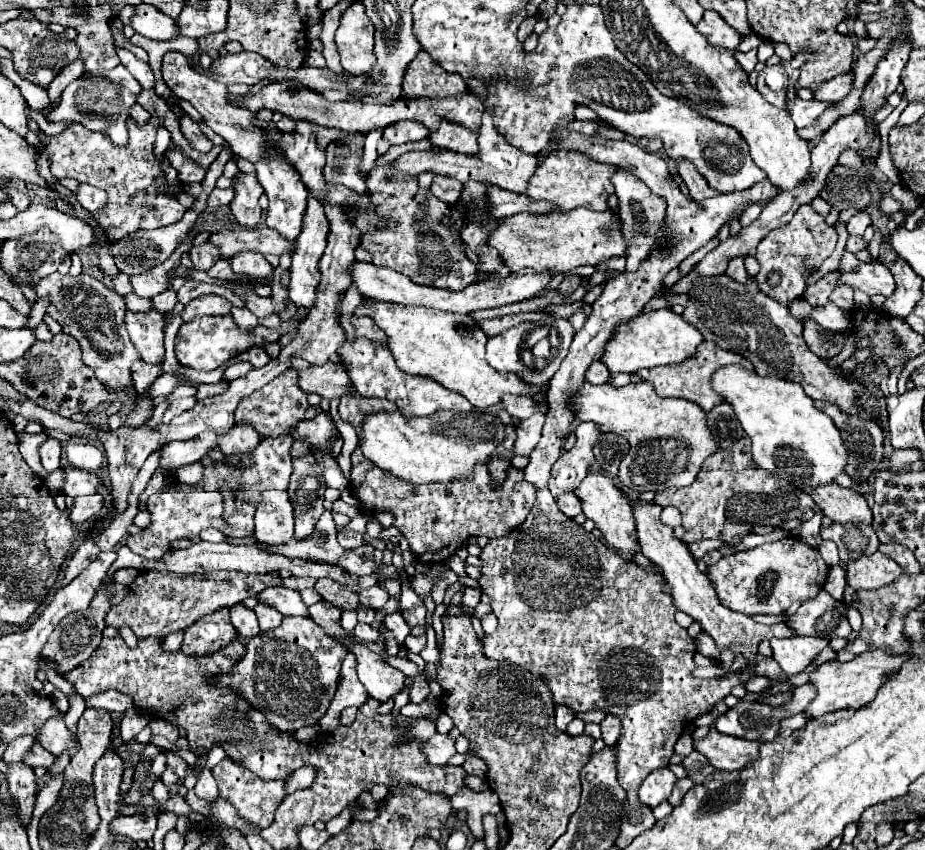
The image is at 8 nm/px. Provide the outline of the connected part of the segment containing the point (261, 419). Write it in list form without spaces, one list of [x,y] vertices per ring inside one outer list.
[[[290,368],[278,378],[274,378],[270,384],[266,384],[264,388],[256,390],[252,396],[242,398],[242,402],[236,408],[236,422],[248,420],[258,430],[260,436],[282,436],[282,434],[290,434],[290,430],[298,426],[298,422],[304,418],[306,408],[308,408],[306,392],[298,388],[298,372]]]

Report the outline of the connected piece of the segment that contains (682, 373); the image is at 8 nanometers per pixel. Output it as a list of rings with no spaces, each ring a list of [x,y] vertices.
[[[702,342],[702,346],[698,346],[698,350],[694,352],[694,358],[688,358],[686,362],[680,362],[680,364],[656,366],[656,368],[650,368],[650,370],[638,370],[636,376],[642,378],[644,382],[650,382],[658,396],[684,398],[684,400],[690,400],[690,402],[702,406],[702,410],[708,412],[718,402],[722,402],[722,398],[710,386],[710,376],[714,374],[714,370],[718,370],[720,366],[726,366],[726,364],[742,364],[748,370],[754,368],[754,366],[750,366],[750,362],[746,362],[746,358],[738,358],[738,354],[718,348],[718,346],[714,346],[714,342]]]

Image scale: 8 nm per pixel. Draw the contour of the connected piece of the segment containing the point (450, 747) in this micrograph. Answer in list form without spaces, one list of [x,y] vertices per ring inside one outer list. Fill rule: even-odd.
[[[436,734],[434,738],[428,738],[420,746],[422,754],[430,764],[448,764],[450,756],[454,756],[454,740],[446,734]]]

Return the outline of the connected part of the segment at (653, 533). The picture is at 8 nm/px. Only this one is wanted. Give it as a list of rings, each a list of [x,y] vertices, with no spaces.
[[[636,500],[634,502],[634,518],[636,518],[636,530],[638,530],[638,542],[640,542],[640,548],[642,548],[642,554],[656,562],[662,572],[664,572],[664,578],[670,586],[670,596],[674,600],[674,606],[678,606],[678,610],[686,612],[694,622],[700,624],[700,628],[710,634],[716,642],[718,648],[728,648],[732,650],[736,656],[744,656],[746,658],[746,666],[750,670],[756,668],[756,654],[758,654],[758,644],[766,638],[774,638],[774,636],[792,636],[794,632],[784,624],[776,624],[776,626],[762,626],[762,624],[756,624],[750,616],[746,614],[738,614],[738,612],[732,612],[732,610],[726,610],[720,602],[718,602],[718,596],[714,592],[714,588],[710,586],[710,580],[706,574],[702,574],[696,566],[696,560],[690,556],[688,552],[688,546],[682,542],[682,540],[676,540],[672,536],[672,528],[670,526],[664,526],[660,522],[660,512],[662,508],[660,506],[654,506],[652,502],[642,502],[642,500]]]

